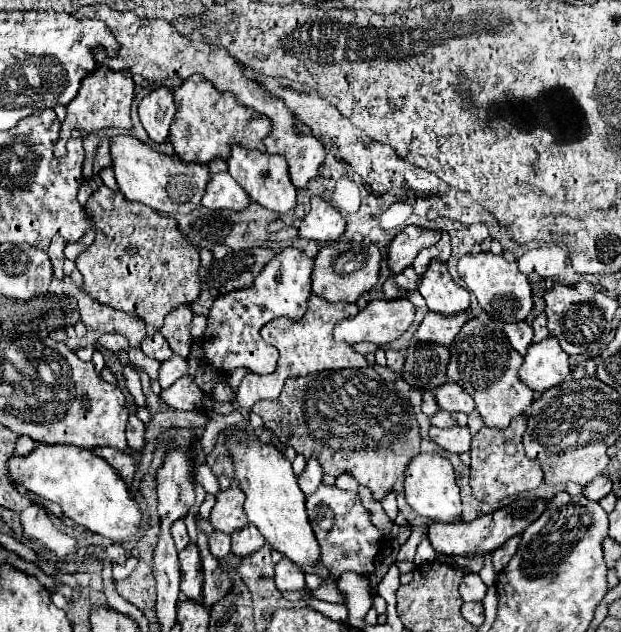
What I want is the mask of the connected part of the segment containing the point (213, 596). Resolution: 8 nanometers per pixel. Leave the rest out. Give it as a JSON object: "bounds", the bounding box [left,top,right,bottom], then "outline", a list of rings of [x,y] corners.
{"bounds":[197,531,231,609],"outline":[[[201,531],[197,535],[197,547],[199,547],[199,553],[201,553],[203,571],[205,571],[205,585],[203,585],[203,601],[201,603],[207,609],[211,609],[231,589],[231,579],[225,573],[219,571],[217,559],[209,551],[207,537]]]}

